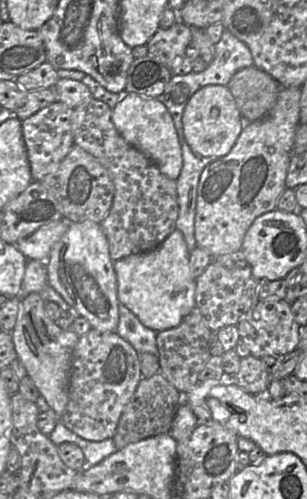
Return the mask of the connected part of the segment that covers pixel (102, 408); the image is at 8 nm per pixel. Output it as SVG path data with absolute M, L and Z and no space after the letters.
M91 328L80 336L72 356L69 399L60 417L63 424L88 441L99 442L112 438L120 416L142 378L139 355L116 332L101 332Z

